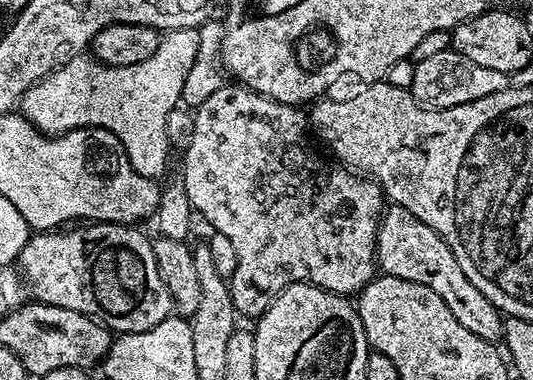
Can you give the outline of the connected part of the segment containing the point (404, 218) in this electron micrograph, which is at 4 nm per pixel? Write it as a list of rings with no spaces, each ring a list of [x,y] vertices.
[[[393,204],[385,210],[375,241],[375,260],[385,276],[408,279],[409,282],[431,288],[444,300],[452,315],[472,334],[493,345],[503,340],[503,314],[473,286],[442,237],[427,224],[420,223],[406,208]]]

